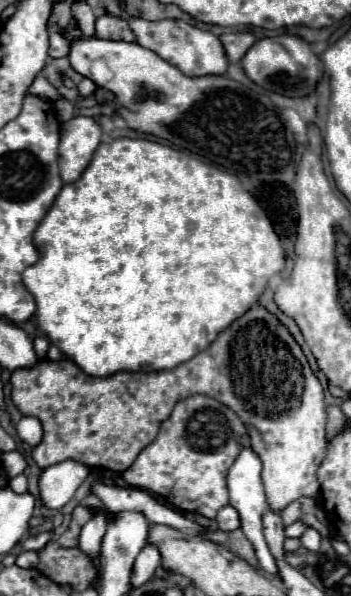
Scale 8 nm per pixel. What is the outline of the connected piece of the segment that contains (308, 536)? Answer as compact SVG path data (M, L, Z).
M308 528L308 530L300 536L300 540L302 540L302 546L304 546L304 548L308 548L310 552L318 552L320 542L322 542L322 536L318 534L318 530Z

